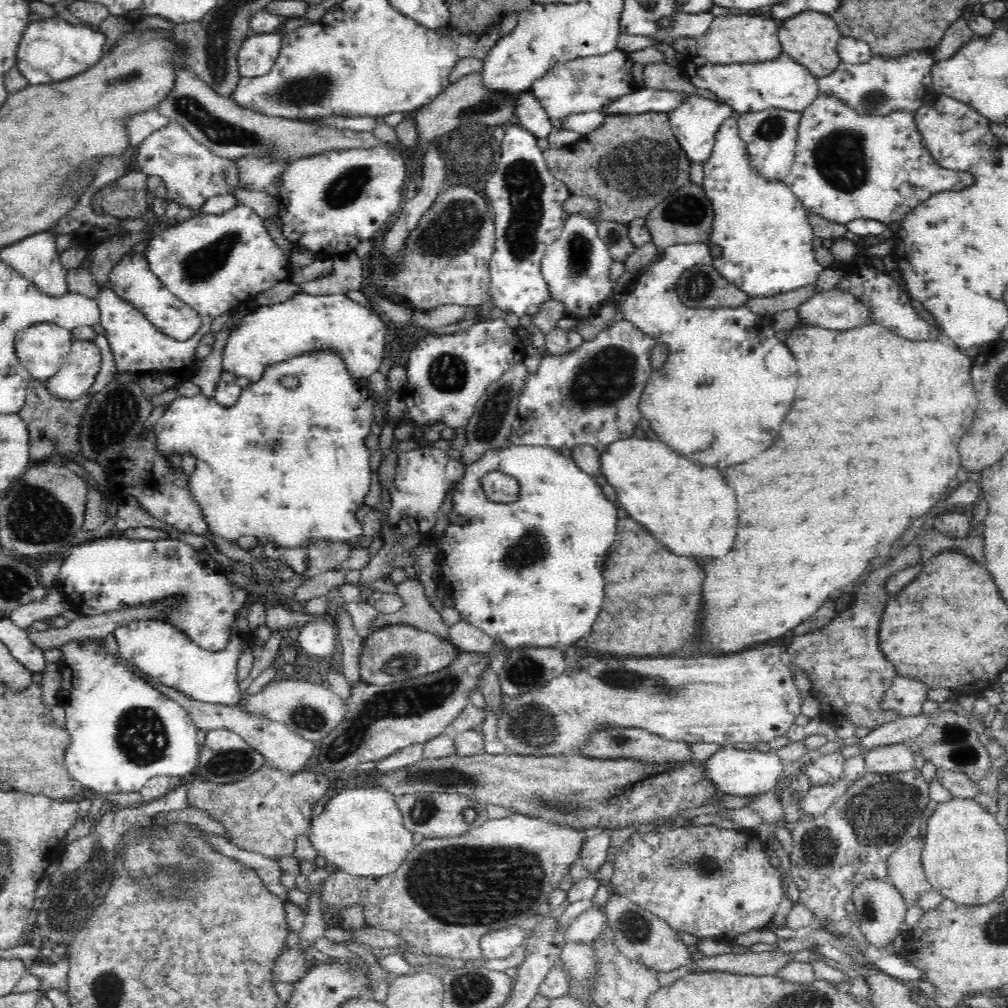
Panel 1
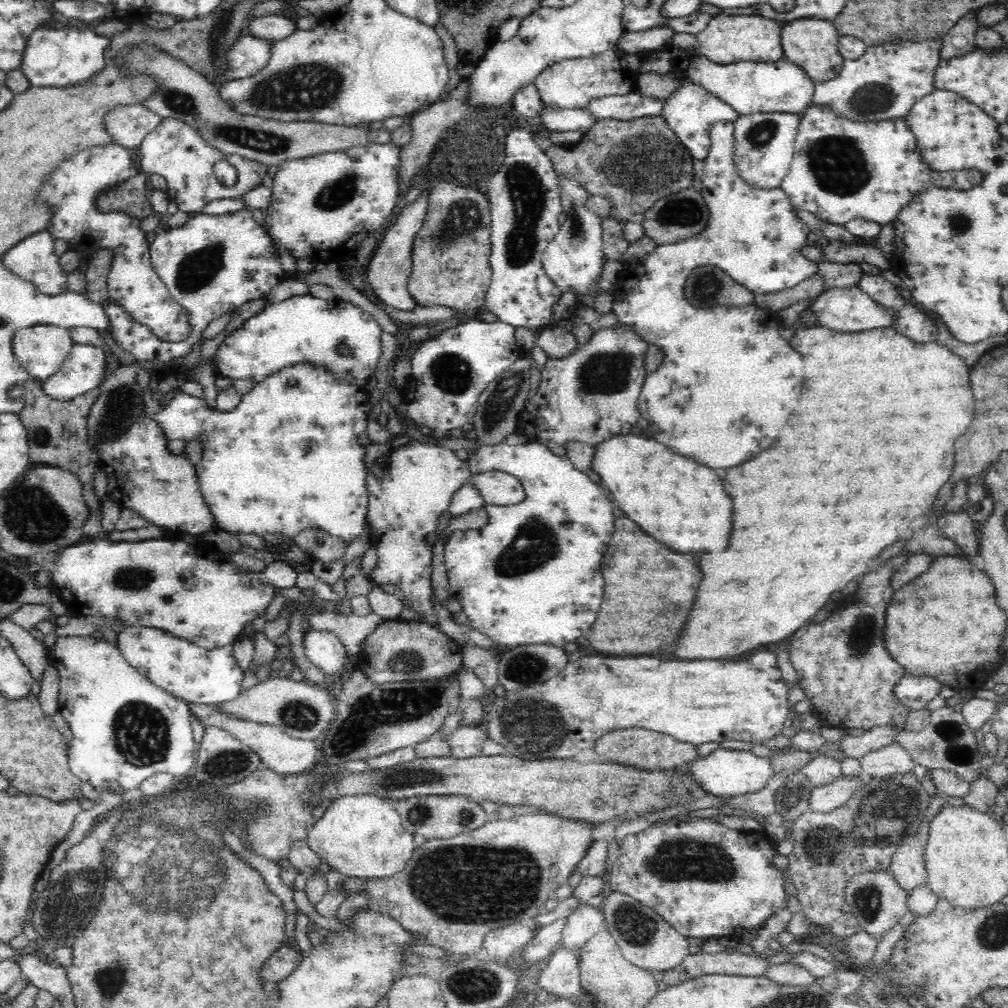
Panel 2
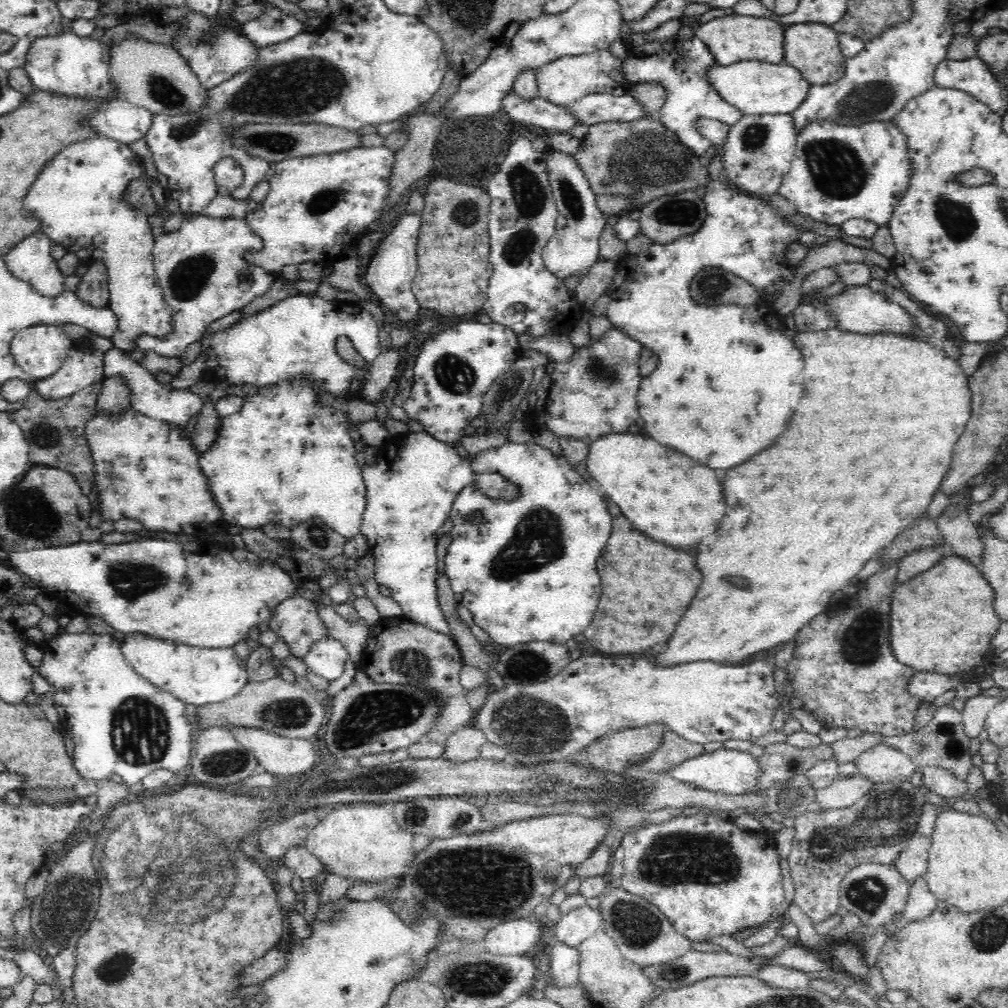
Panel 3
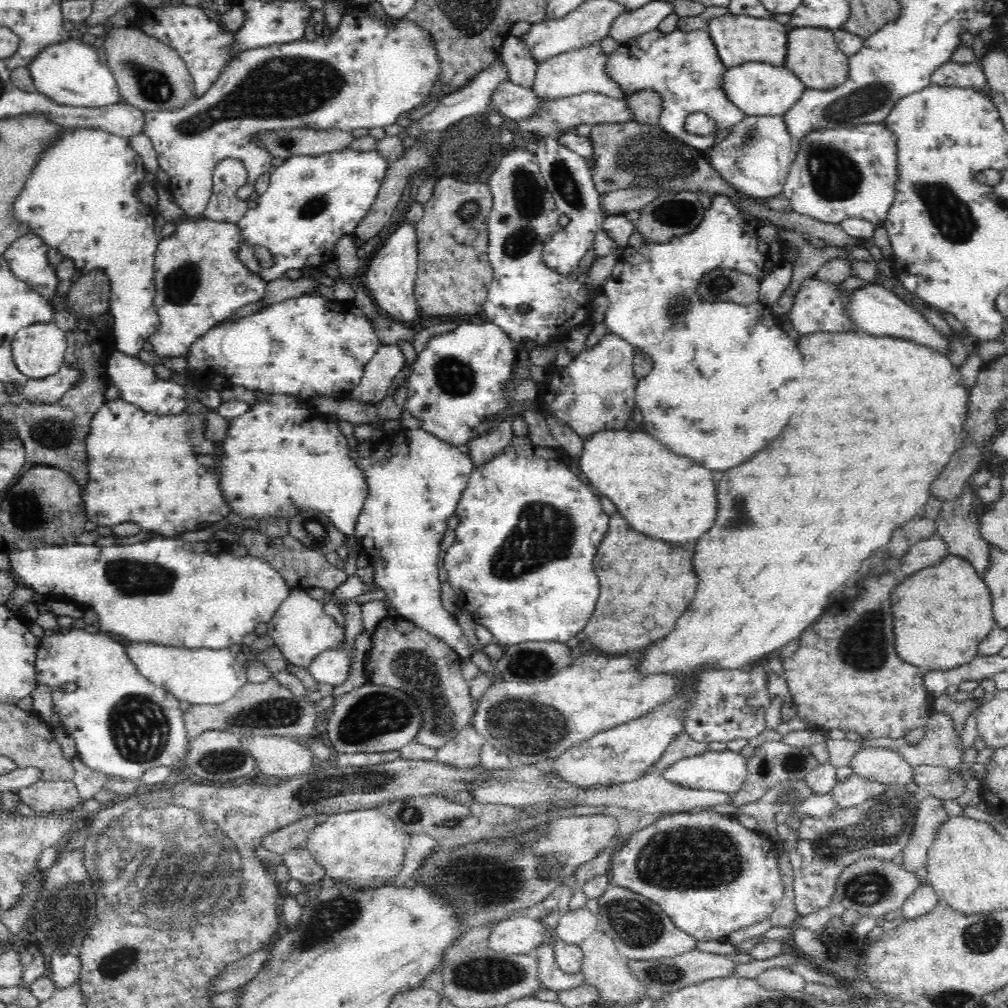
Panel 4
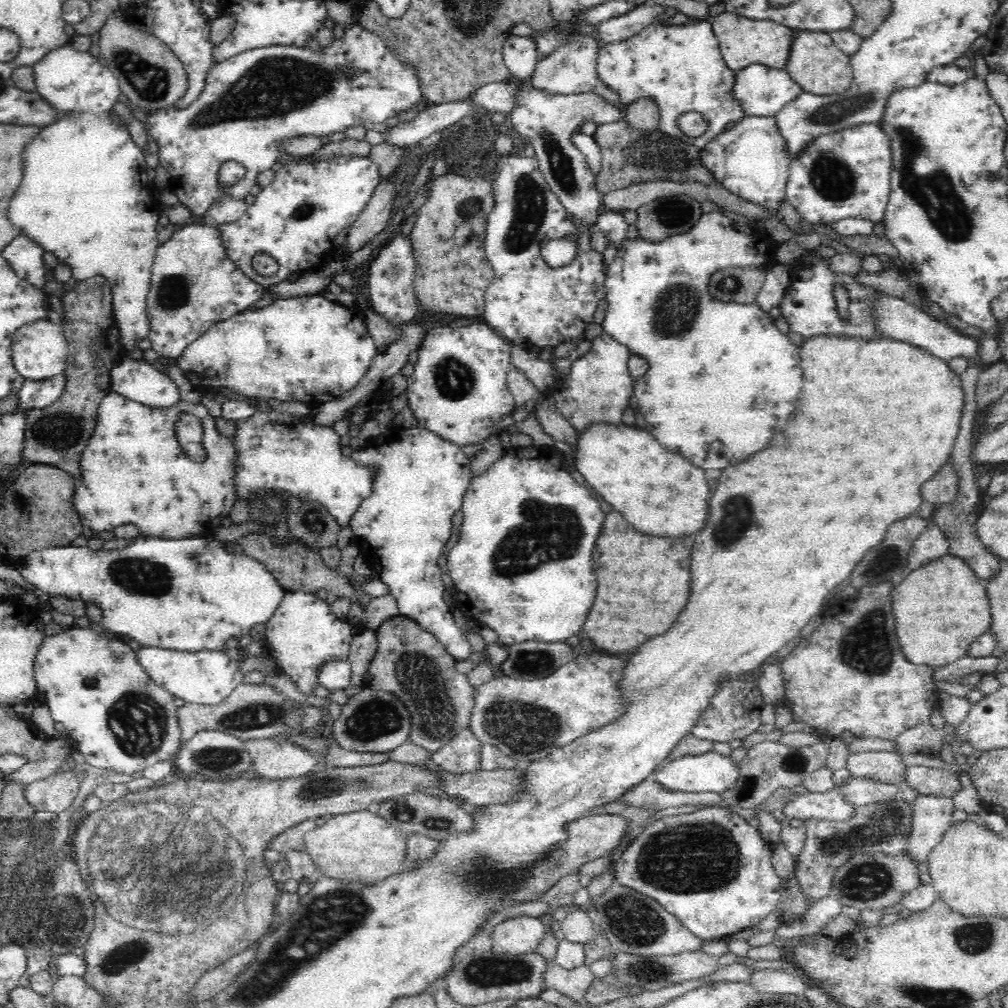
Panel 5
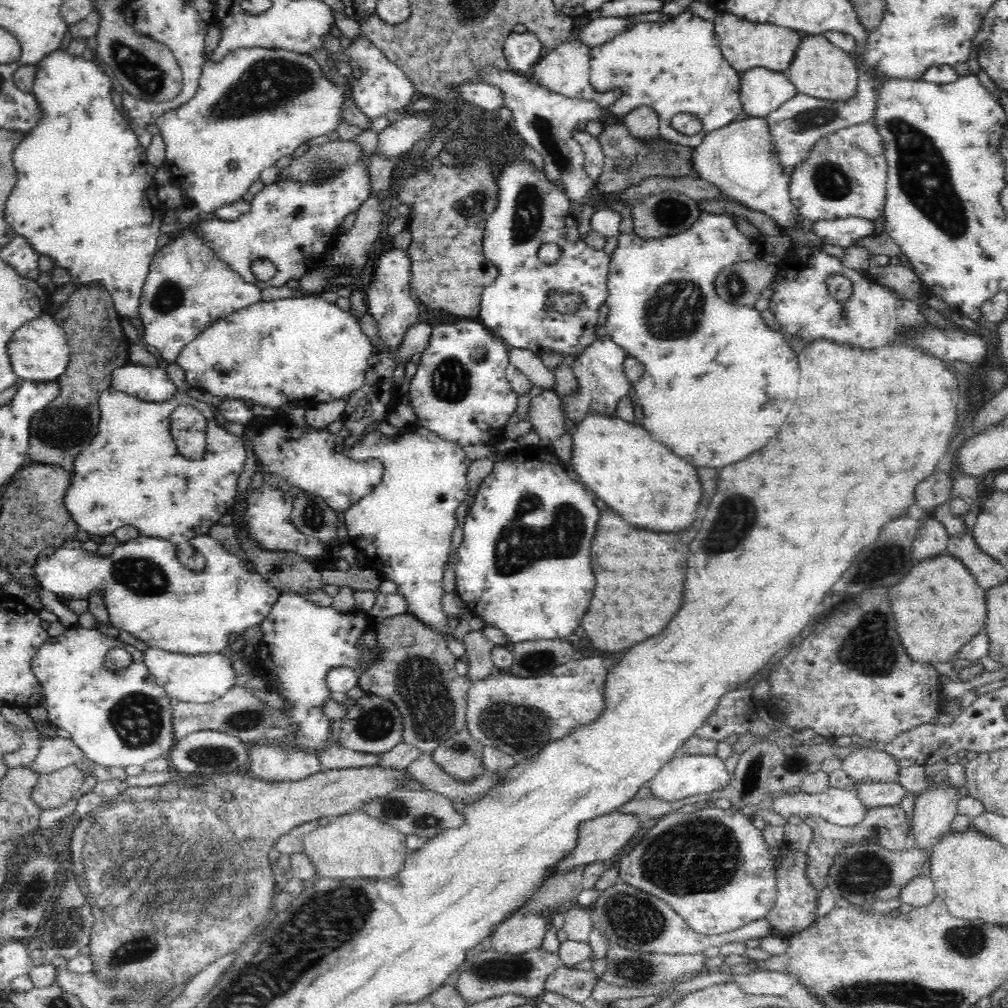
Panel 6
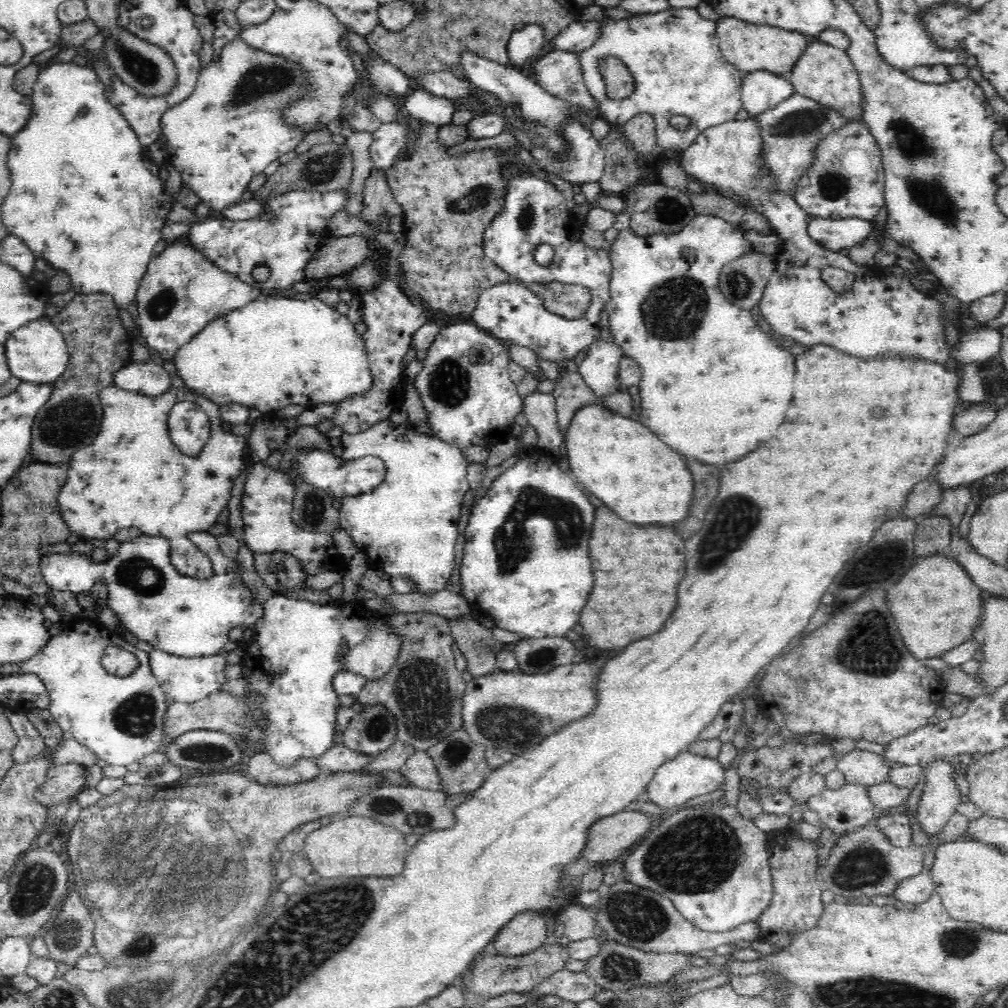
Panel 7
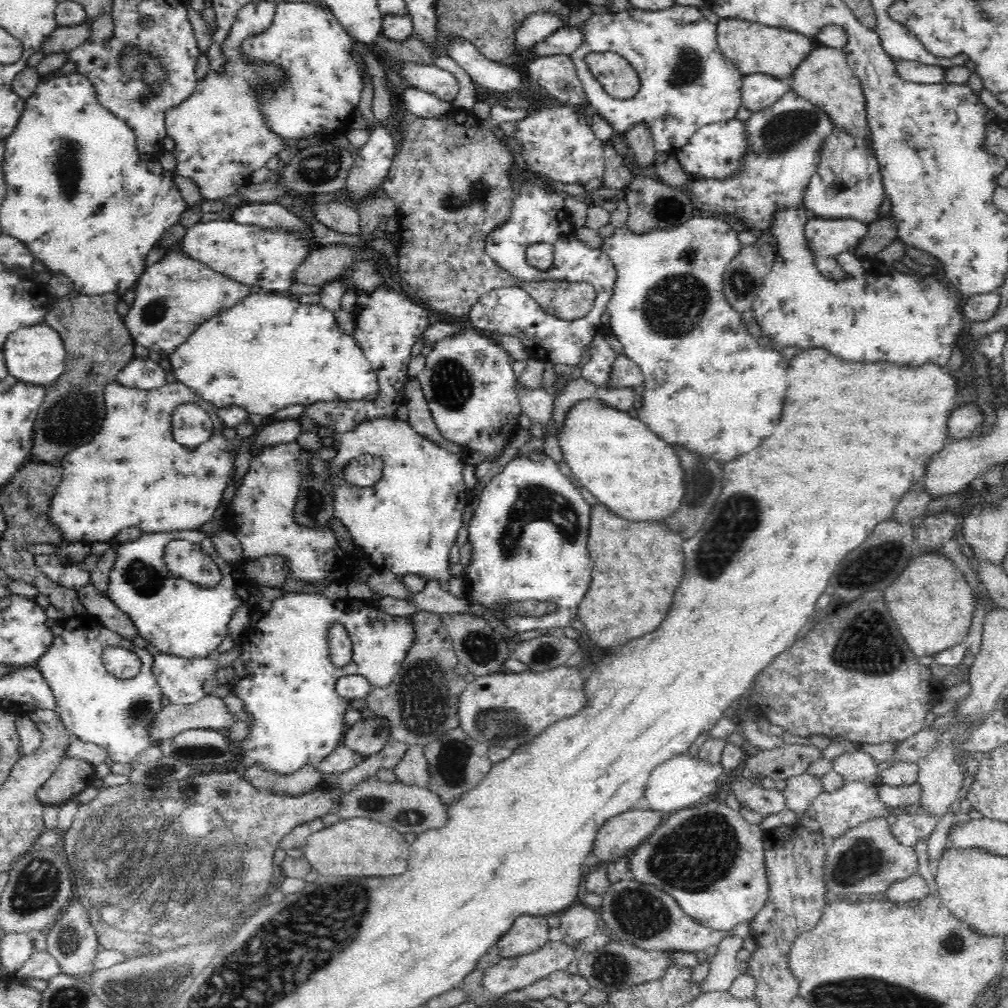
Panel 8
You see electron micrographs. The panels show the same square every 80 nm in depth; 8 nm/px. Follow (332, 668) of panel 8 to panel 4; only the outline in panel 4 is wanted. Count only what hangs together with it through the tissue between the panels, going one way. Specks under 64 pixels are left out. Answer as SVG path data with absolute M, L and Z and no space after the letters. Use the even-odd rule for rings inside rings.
M291 589L290 596L277 608L267 628L267 634L281 650L287 664L308 669L317 654L328 649L344 649L344 627L340 627L331 616L324 614L323 599L311 598L305 589Z

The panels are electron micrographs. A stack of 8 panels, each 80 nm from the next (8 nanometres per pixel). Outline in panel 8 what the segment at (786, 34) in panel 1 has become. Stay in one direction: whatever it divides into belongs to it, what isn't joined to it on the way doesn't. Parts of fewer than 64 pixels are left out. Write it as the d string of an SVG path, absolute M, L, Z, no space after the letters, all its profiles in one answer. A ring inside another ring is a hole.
M824 45L812 49L794 70L789 83L791 90L794 90L798 96L808 99L812 104L826 111L834 123L834 128L844 129L850 135L858 135L858 137L862 135L872 146L867 121L866 97L859 78L854 76L854 71L848 64L843 49Z

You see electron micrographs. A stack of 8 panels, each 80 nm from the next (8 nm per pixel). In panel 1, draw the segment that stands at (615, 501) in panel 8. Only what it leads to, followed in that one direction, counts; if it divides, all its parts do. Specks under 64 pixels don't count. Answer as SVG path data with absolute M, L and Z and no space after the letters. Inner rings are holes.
M630 437L628 440L622 438L607 446L606 452L600 454L600 470L604 472L606 480L614 486L620 508L624 508L630 514L630 518L644 524L646 530L650 530L654 538L658 538L672 554L722 558L732 550L738 528L738 508L734 490L726 484L718 468L694 464L688 458L674 454L660 440L654 442Z

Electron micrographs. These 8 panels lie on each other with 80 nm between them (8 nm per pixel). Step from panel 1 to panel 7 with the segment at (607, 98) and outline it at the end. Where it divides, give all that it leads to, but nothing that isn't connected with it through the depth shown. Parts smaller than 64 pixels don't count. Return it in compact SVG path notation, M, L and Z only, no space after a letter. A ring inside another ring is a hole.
M554 49L532 67L533 78L547 93L553 94L582 111L597 109L596 100L584 83L577 52ZM606 56L600 60L598 71L602 71L607 95L612 99L623 99L634 92L634 77L617 56Z

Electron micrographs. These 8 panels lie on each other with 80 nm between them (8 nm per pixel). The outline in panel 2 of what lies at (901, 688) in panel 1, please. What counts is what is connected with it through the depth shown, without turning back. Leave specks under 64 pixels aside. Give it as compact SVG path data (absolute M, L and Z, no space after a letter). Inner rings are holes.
M904 675L893 688L893 697L908 710L920 710L934 698L940 687L946 685L931 676Z

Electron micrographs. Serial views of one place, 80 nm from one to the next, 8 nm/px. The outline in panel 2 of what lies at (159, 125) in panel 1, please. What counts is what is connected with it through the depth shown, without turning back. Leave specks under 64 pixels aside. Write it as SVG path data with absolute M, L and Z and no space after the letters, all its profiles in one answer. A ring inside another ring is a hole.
M146 105L118 106L106 116L106 126L114 142L124 148L138 148L144 137L150 134L162 117Z

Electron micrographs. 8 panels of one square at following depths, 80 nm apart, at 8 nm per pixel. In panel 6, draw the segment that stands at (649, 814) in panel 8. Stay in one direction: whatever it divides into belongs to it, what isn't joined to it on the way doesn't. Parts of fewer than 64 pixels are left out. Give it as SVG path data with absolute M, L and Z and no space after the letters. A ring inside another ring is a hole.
M614 812L580 822L577 830L578 842L575 846L576 848L566 858L562 858L562 862L556 864L551 876L564 874L564 872L570 872L574 868L586 866L597 861L616 860L616 854L640 830L642 820L643 817L636 814Z

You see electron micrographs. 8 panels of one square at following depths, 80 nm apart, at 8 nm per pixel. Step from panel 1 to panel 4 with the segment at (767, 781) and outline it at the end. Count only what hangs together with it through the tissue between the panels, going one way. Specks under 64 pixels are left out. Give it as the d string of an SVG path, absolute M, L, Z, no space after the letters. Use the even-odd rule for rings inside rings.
M729 749L724 752L711 752L705 754L684 758L662 771L663 778L669 782L674 782L679 786L690 788L692 790L714 790L726 792L732 795L739 792L747 780L747 759L742 756L741 752L732 752Z

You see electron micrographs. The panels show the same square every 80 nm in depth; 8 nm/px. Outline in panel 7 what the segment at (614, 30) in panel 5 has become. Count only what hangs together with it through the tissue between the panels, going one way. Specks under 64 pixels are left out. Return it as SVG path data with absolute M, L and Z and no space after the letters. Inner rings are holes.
M600 20L594 21L574 21L556 39L550 42L551 47L560 50L570 50L581 53L588 50L594 40L599 39L603 34L603 27Z

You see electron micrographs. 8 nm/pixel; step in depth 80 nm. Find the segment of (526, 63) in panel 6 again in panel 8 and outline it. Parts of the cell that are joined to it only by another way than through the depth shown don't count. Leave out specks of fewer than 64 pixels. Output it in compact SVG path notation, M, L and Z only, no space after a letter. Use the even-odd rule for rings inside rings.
M534 12L523 21L521 28L515 32L515 50L528 52L534 44L542 42L566 24L555 12Z

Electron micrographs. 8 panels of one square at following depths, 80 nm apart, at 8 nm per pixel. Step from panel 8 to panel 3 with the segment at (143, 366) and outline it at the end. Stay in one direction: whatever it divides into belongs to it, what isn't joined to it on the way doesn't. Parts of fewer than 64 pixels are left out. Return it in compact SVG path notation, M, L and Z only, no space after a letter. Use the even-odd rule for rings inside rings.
M114 346L105 351L104 355L104 375L106 378L122 376L125 384L130 385L130 403L132 408L150 418L163 420L171 426L186 428L192 420L198 420L203 410L203 399L199 395L192 393L189 389L178 388L174 390L170 384L163 386L156 381L155 373L148 372L142 367L140 361L134 361L122 351Z

